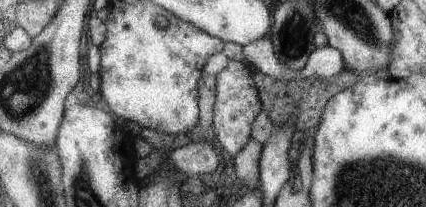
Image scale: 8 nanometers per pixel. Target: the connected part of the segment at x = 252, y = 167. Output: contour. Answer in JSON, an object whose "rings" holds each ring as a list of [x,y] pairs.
{"rings":[[[252,137],[241,151],[233,156],[232,164],[236,167],[237,177],[243,181],[245,190],[260,187],[260,155],[264,144]]]}

